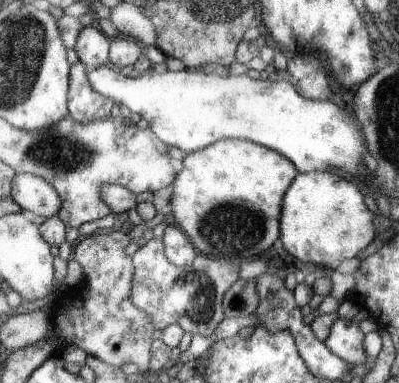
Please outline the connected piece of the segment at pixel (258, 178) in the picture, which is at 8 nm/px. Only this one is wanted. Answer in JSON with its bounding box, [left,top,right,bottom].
[171,138,297,261]

